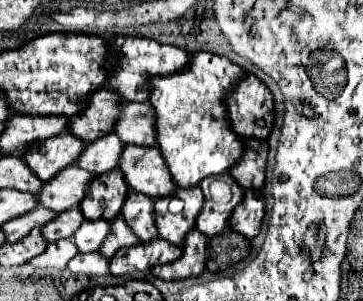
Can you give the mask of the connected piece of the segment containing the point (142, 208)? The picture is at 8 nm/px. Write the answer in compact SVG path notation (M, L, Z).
M129 190L129 196L123 204L121 216L133 228L133 232L139 236L141 242L151 242L151 240L159 238L157 226L155 226L153 198L147 198L139 192Z

